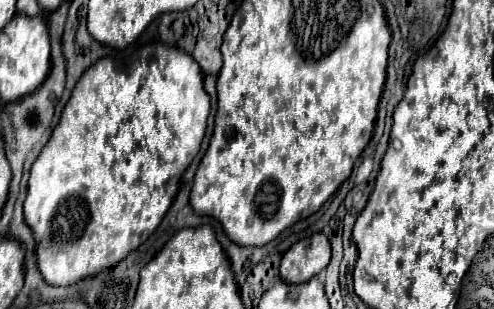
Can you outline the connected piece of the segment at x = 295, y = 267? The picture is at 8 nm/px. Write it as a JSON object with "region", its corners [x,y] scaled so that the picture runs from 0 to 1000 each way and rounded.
{"region":[[[644,751],[587,796],[567,854],[567,893],[591,919],[611,919],[652,880],[668,848],[668,783]]]}

